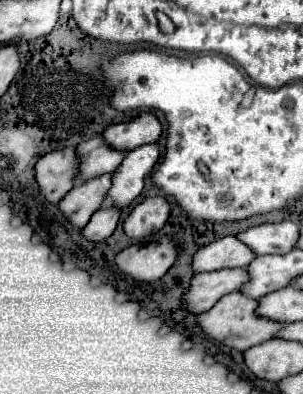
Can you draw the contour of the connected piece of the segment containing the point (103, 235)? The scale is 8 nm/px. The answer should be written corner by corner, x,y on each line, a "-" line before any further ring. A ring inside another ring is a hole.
106,206
106,208
96,210
96,214
90,218
86,228
82,230
84,238
90,240
90,242
106,240
116,230
120,214
122,214
122,210
116,208
116,206

